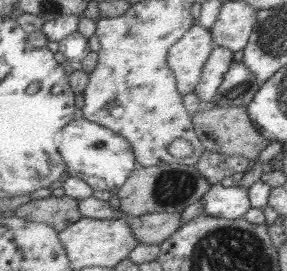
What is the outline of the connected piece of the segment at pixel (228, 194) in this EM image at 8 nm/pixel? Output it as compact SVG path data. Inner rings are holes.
M229 183L211 185L201 196L200 201L204 214L228 220L243 218L251 208L247 189Z

